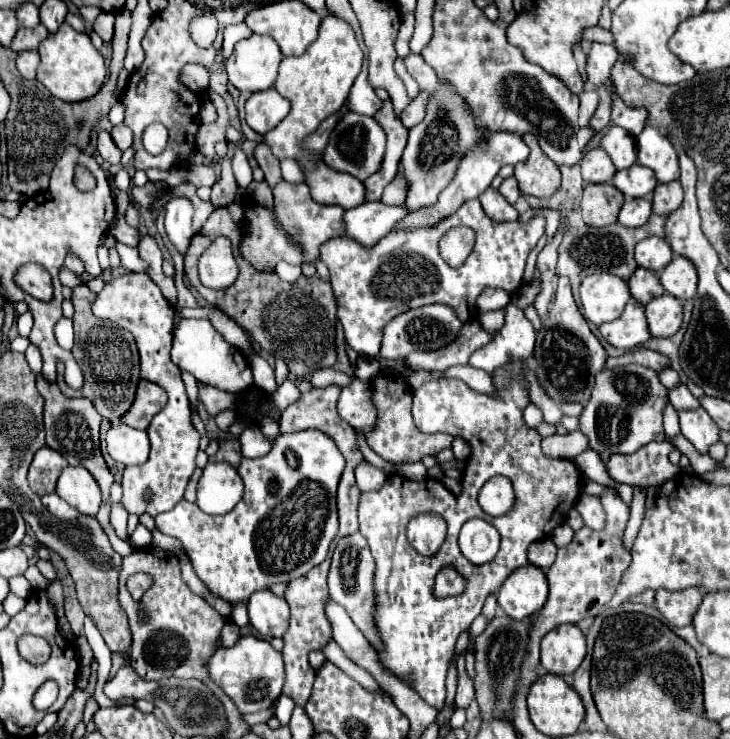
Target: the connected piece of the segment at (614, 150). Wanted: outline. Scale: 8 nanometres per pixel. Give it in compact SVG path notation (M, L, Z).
M610 127L600 143L600 149L612 159L616 169L624 169L636 163L636 143L634 137L620 129L620 127Z

